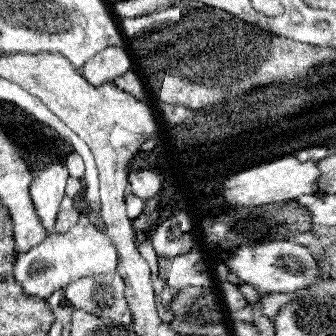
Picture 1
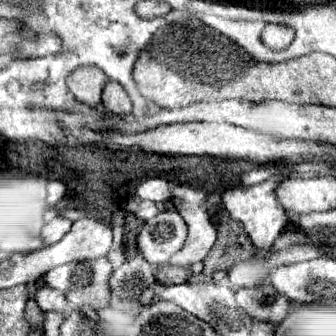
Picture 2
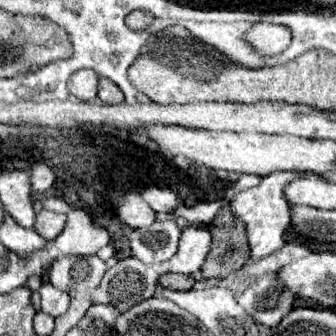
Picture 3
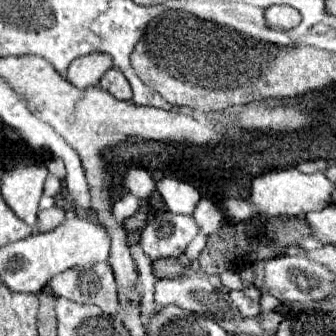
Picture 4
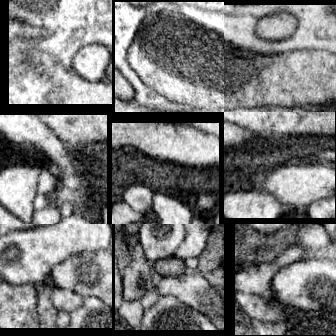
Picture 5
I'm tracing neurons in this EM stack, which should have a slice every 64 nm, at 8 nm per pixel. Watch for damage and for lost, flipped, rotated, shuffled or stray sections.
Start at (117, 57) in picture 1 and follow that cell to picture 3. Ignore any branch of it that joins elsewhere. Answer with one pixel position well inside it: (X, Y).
(84, 83)

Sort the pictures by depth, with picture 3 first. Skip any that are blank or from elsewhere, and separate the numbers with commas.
3, 2, 5, 4, 1

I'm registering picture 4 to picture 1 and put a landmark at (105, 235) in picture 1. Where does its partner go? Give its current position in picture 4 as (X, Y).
(95, 228)

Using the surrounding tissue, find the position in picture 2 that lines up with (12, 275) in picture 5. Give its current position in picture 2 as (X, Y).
(7, 281)

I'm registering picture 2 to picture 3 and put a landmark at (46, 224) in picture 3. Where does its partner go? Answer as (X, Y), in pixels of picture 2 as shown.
(52, 234)

